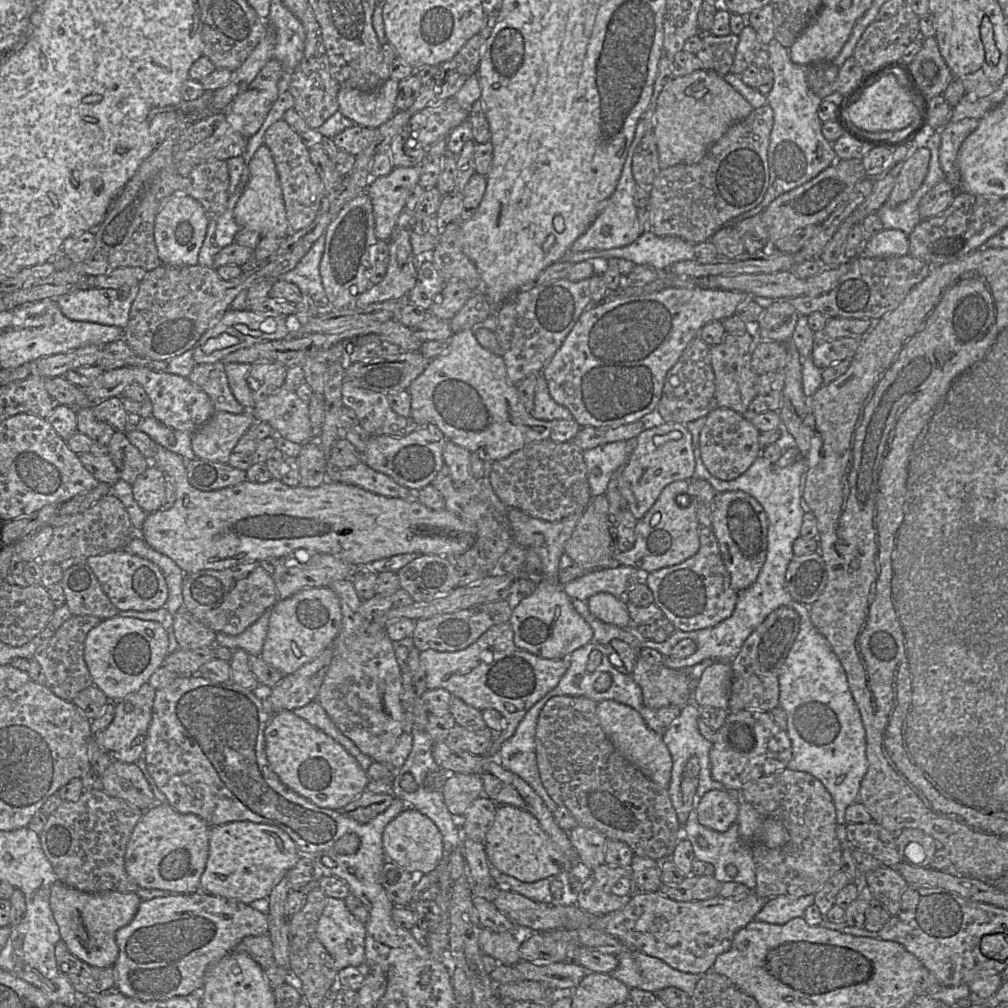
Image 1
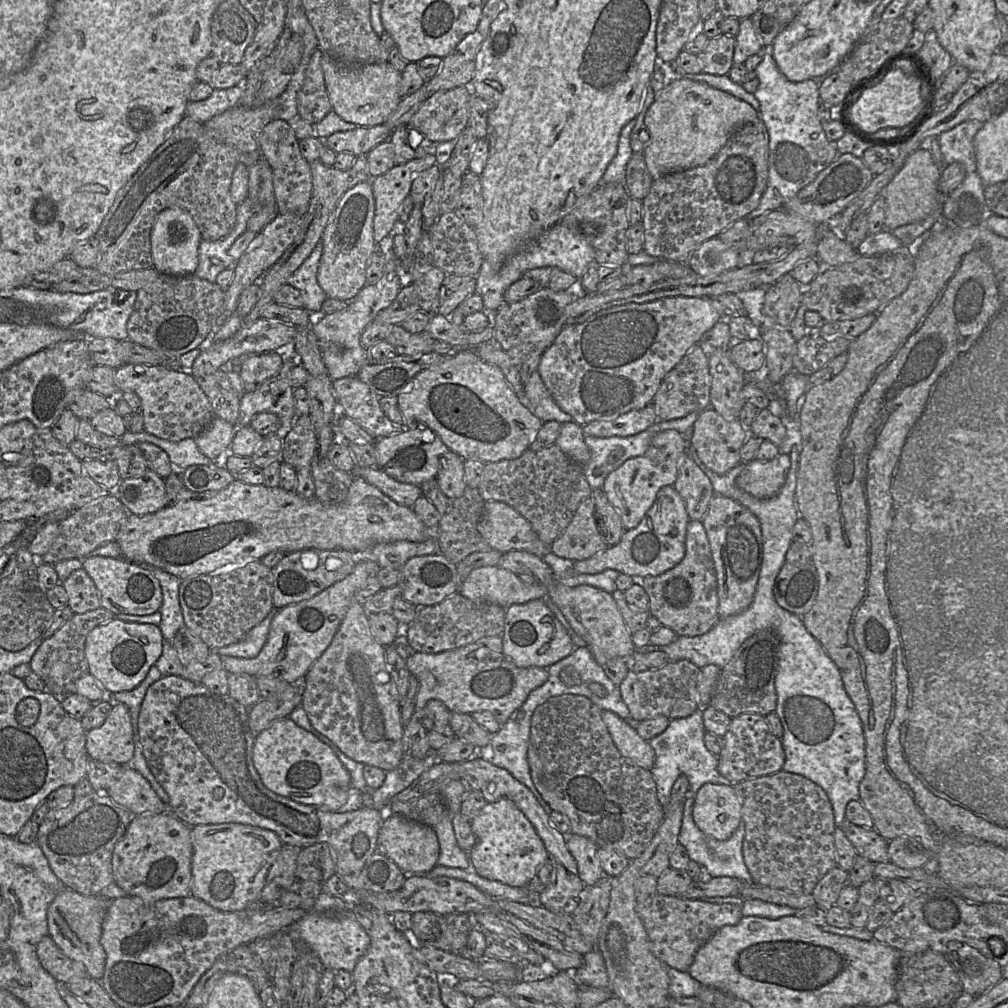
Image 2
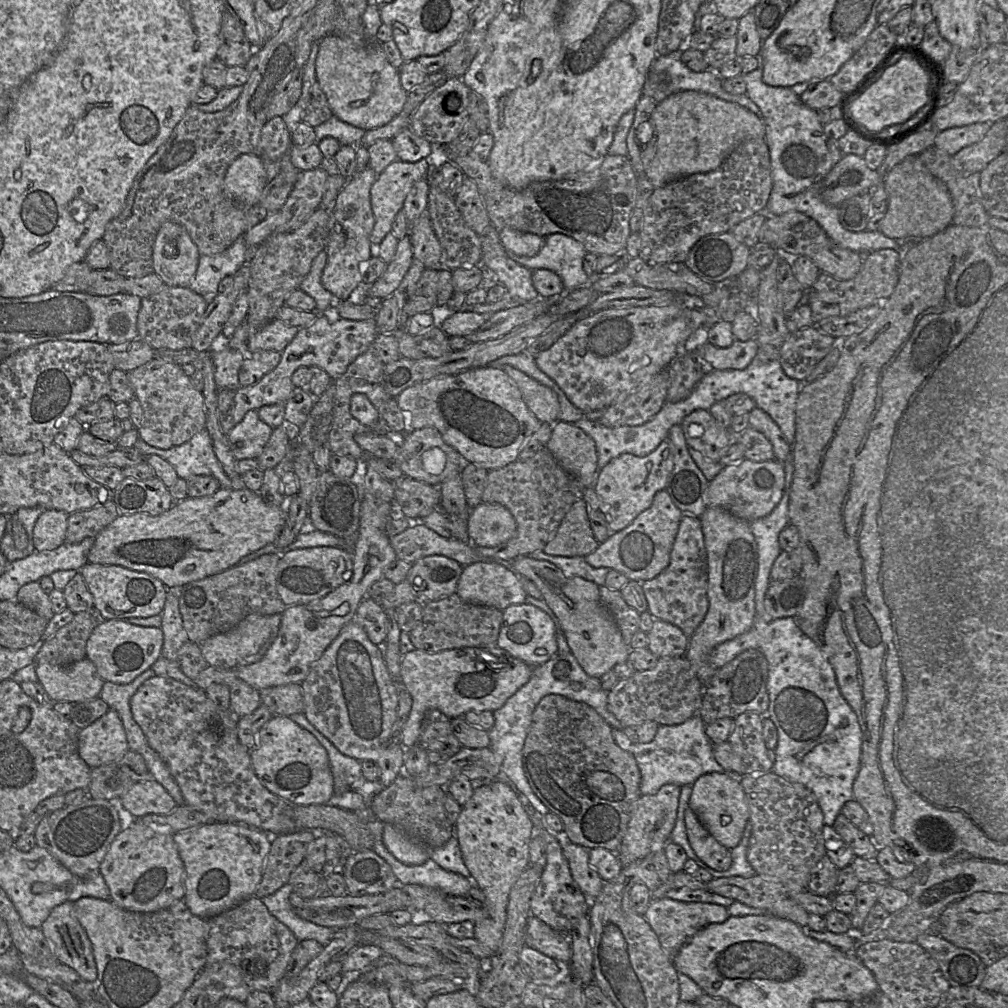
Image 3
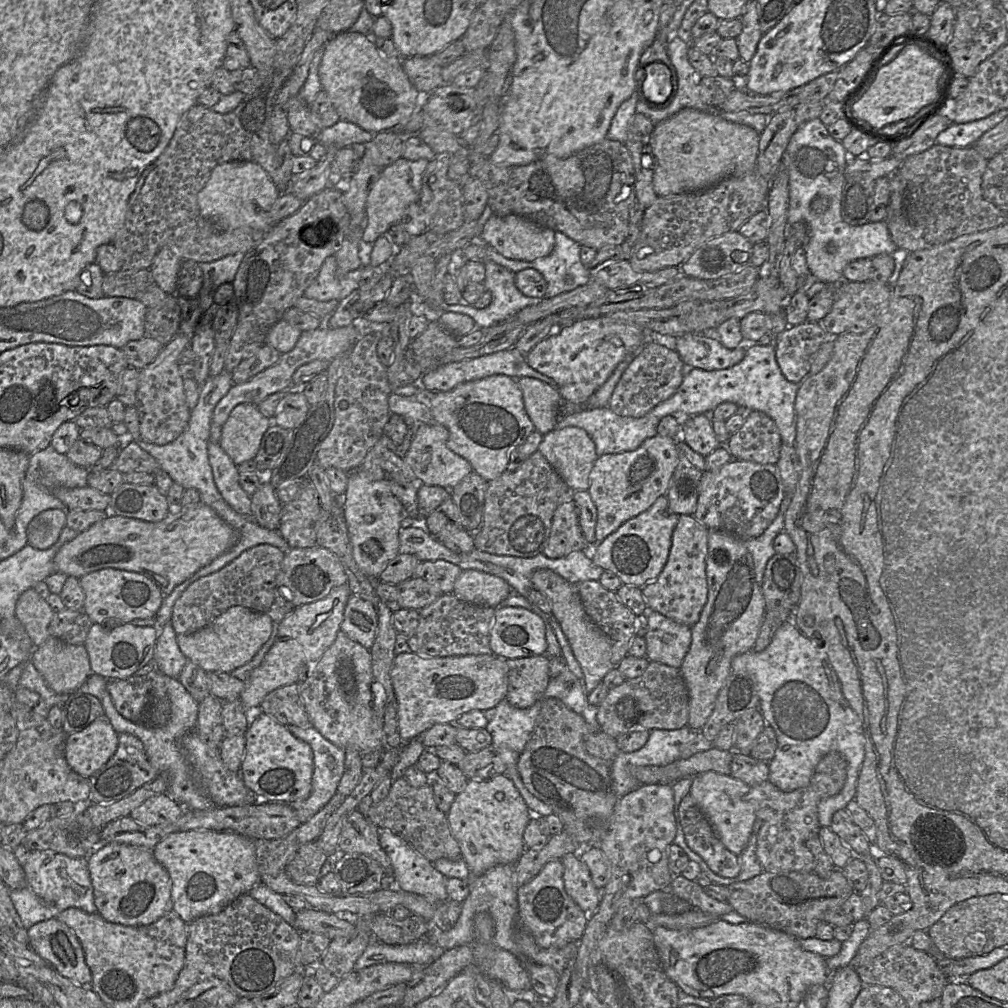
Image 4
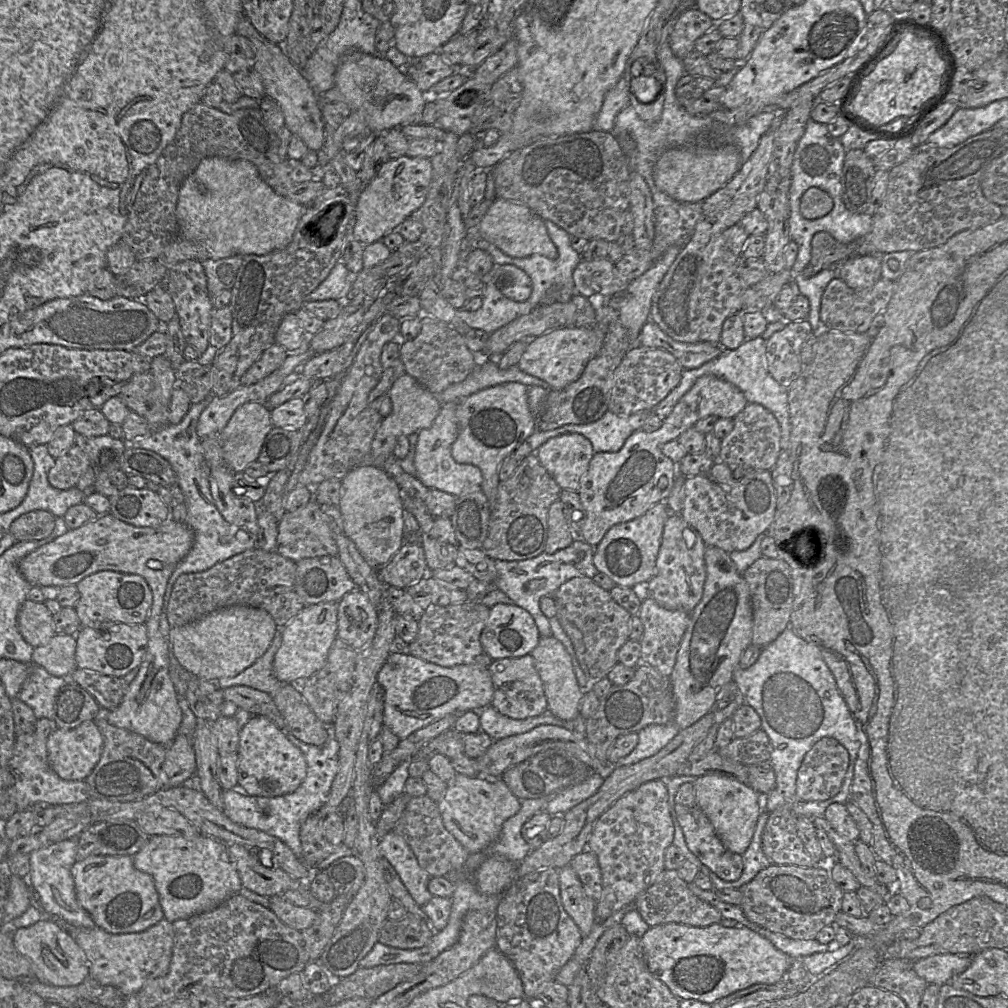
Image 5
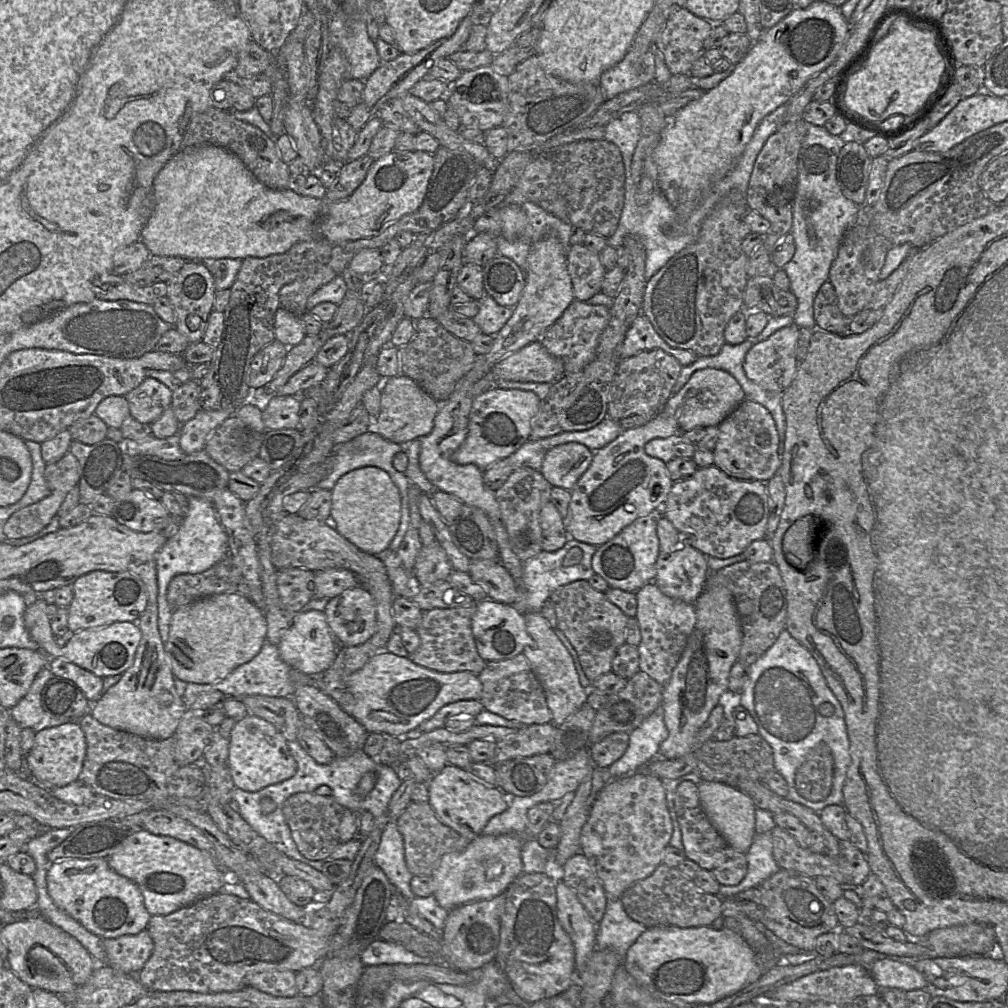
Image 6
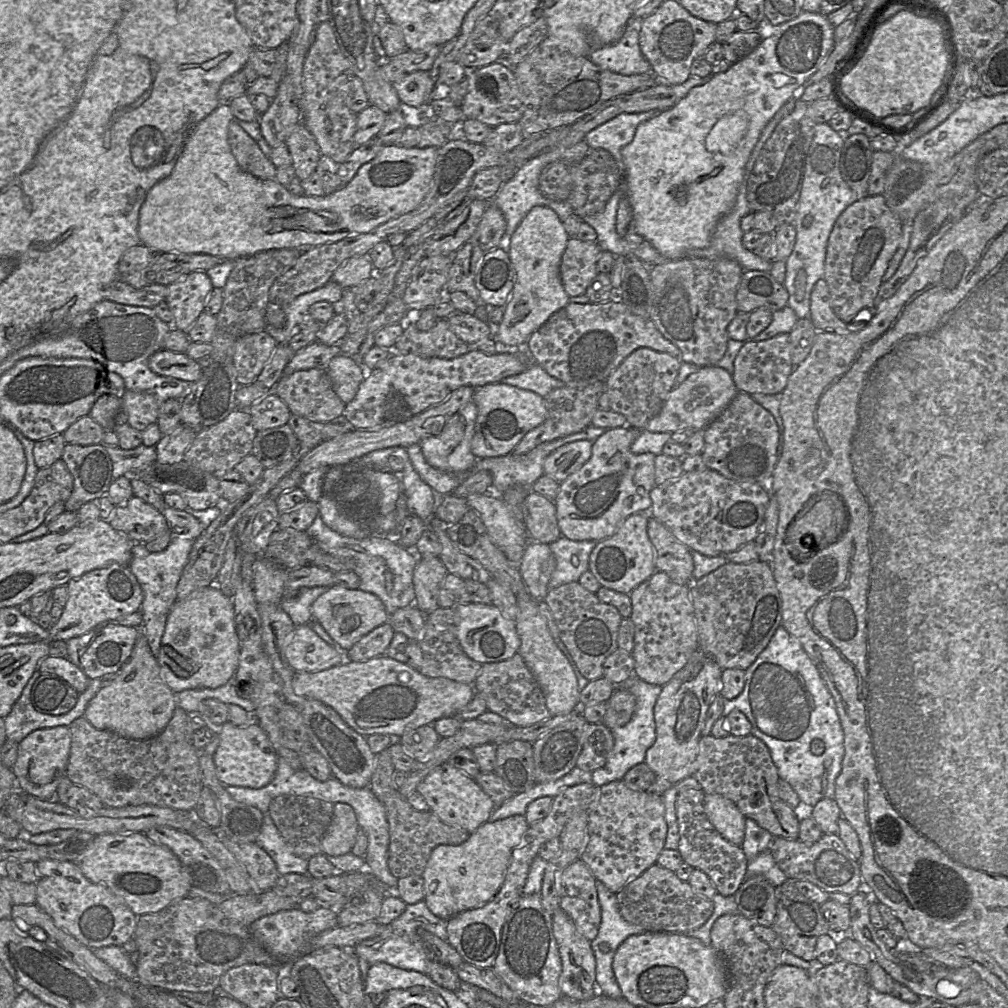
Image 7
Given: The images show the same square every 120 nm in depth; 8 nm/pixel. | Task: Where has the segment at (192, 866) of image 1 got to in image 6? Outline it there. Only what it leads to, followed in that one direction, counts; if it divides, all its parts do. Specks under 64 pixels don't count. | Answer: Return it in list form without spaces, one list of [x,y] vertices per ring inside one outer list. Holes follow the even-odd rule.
[[[107,858],[54,862],[47,872],[46,881],[53,902],[84,929],[101,939],[137,934],[146,928],[151,917],[137,885],[111,869]]]

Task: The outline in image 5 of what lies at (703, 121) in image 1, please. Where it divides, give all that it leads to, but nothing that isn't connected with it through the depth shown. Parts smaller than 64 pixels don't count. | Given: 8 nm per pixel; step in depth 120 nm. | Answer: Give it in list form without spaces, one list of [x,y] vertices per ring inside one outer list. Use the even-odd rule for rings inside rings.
[[[730,144],[714,147],[673,147],[657,160],[653,178],[659,190],[679,202],[703,202],[723,188],[740,170],[742,159],[738,147]]]

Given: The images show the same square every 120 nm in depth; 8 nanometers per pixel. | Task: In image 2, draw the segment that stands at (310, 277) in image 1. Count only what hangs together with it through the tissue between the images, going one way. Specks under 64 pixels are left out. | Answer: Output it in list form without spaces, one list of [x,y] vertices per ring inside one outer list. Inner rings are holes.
[[[320,240],[310,255],[287,279],[287,284],[296,288],[304,302],[304,309],[312,315],[321,313],[321,306],[327,298],[317,282],[317,271],[322,256],[323,244]]]

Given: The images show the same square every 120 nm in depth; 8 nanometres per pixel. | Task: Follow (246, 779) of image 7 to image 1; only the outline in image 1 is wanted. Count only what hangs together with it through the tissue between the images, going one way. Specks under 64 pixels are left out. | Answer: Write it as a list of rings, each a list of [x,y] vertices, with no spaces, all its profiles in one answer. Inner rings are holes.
[[[293,711],[274,715],[264,731],[265,754],[280,781],[322,808],[341,810],[366,789],[367,773],[343,746]]]

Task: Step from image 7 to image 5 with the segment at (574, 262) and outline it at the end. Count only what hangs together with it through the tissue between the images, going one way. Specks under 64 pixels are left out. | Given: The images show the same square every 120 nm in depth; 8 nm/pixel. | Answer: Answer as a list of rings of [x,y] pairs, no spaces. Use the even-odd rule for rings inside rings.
[[[608,258],[582,259],[573,271],[575,293],[588,298],[607,298],[625,292],[630,283],[618,275],[615,264]]]

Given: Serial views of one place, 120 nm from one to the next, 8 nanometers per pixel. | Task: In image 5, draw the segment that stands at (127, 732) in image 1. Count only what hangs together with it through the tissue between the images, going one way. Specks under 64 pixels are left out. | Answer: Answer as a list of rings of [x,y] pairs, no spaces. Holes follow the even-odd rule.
[[[93,720],[72,729],[55,728],[47,737],[47,760],[64,780],[85,780],[97,765],[103,736]]]

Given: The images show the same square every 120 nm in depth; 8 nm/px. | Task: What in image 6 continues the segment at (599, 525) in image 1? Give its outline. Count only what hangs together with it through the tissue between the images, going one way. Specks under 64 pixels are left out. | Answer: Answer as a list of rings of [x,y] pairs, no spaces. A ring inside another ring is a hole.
[[[551,501],[546,502],[541,509],[540,526],[542,550],[556,551],[565,545],[567,531],[564,518]]]

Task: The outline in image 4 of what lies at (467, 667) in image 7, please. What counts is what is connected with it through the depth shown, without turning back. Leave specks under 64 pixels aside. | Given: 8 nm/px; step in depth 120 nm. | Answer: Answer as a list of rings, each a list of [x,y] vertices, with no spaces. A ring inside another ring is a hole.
[[[453,593],[443,594],[419,610],[419,623],[407,640],[411,652],[422,657],[483,655],[492,653],[490,631],[497,608],[462,601]]]

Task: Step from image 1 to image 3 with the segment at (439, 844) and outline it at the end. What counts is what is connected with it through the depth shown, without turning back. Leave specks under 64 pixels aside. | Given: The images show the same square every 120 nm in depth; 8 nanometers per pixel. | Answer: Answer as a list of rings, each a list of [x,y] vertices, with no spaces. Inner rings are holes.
[[[383,823],[382,840],[387,850],[404,864],[420,865],[430,856],[428,847],[392,824]]]

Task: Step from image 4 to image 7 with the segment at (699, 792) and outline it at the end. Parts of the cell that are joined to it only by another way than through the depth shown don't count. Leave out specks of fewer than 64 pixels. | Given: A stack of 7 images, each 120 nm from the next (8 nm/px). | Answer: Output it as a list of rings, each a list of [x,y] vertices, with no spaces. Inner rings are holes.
[[[706,794],[704,810],[710,822],[726,840],[741,846],[746,818],[731,800],[720,794]]]

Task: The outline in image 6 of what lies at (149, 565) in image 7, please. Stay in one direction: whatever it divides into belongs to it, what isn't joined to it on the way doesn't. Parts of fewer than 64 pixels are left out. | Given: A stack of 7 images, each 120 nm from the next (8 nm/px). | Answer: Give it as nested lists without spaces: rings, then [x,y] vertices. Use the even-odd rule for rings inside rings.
[[[187,497],[184,517],[178,531],[154,555],[158,585],[158,631],[162,642],[168,639],[172,615],[166,599],[167,586],[178,574],[197,574],[203,572],[228,555],[228,537],[220,523],[210,500]]]

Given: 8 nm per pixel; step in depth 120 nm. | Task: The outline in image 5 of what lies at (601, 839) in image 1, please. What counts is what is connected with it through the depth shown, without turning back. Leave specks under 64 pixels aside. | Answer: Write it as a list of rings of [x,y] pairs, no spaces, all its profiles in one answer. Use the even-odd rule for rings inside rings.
[[[569,864],[559,869],[559,888],[565,911],[578,926],[583,938],[588,936],[595,925],[597,903],[586,895],[578,875]]]

